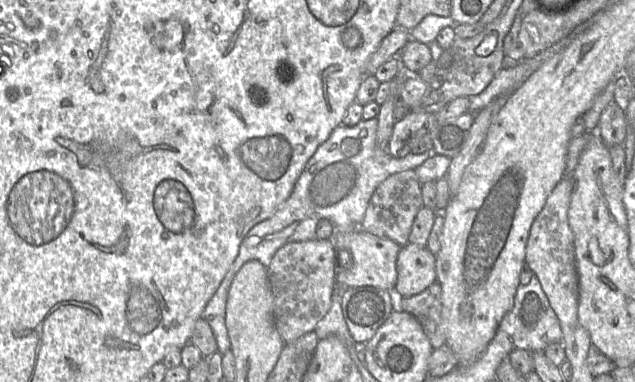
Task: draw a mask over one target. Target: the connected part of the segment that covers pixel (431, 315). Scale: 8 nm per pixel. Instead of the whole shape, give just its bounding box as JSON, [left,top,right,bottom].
[400,281,445,349]

